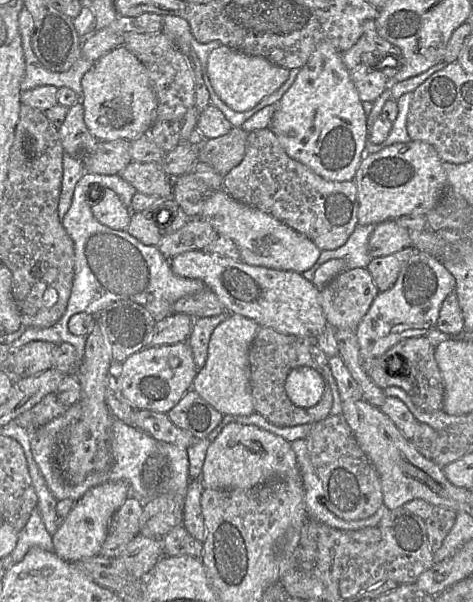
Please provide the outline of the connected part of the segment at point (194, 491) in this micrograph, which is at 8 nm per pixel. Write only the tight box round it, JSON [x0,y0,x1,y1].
[183,478,205,543]

